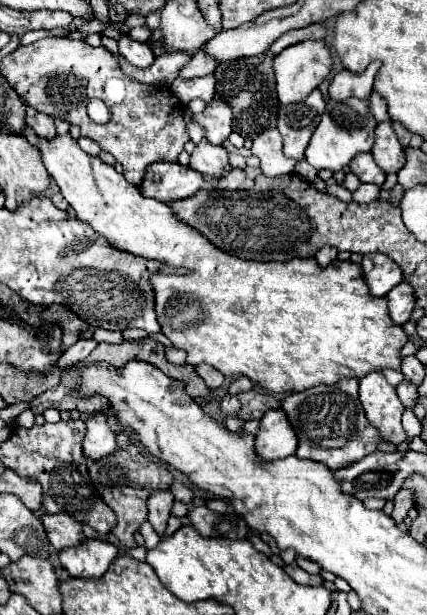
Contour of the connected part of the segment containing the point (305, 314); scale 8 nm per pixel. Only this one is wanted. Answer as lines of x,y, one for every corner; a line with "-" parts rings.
69,133
57,135
53,141
41,139
41,157
63,197
75,209
77,219
91,225
111,247
187,269
183,275
149,277
161,333
175,347
187,351
187,365
197,367
209,363
227,377
247,375
273,393
305,391
319,383
335,383
339,377
363,377
369,371
387,367
401,369
399,349
407,343
407,335
401,327
389,323
385,299
373,299
369,295
359,265
335,259
327,267
321,267
315,259
301,257
285,263
239,259
215,247
195,227
183,223
167,203
145,197
139,187
127,183
111,165
87,155

